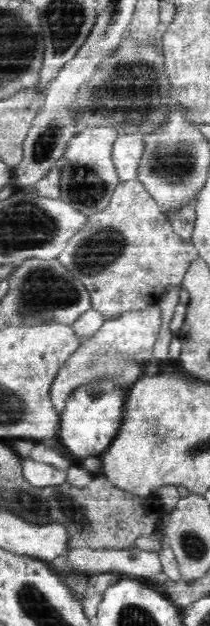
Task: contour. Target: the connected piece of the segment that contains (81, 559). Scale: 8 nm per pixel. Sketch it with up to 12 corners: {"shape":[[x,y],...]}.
{"shape":[[75,548],[67,565],[88,575],[163,578],[159,552]]}

